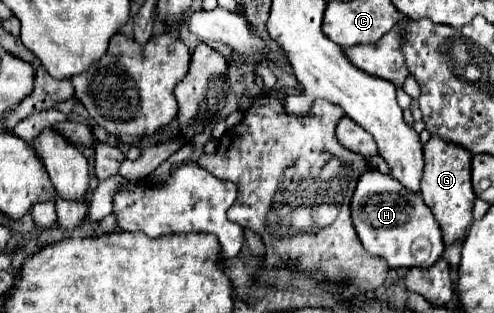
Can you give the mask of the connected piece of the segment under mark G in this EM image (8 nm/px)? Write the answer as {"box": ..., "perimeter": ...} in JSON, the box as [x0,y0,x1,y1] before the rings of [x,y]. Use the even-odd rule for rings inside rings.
{"box":[422,137,474,247],"perimeter":[[[432,137],[424,145],[424,177],[422,177],[422,189],[424,189],[424,203],[430,207],[434,219],[440,225],[444,245],[450,247],[458,241],[464,241],[474,217],[472,217],[472,205],[474,205],[474,191],[470,183],[470,159],[472,153],[464,151],[462,147],[456,147],[452,143],[446,143],[438,137]]]}

